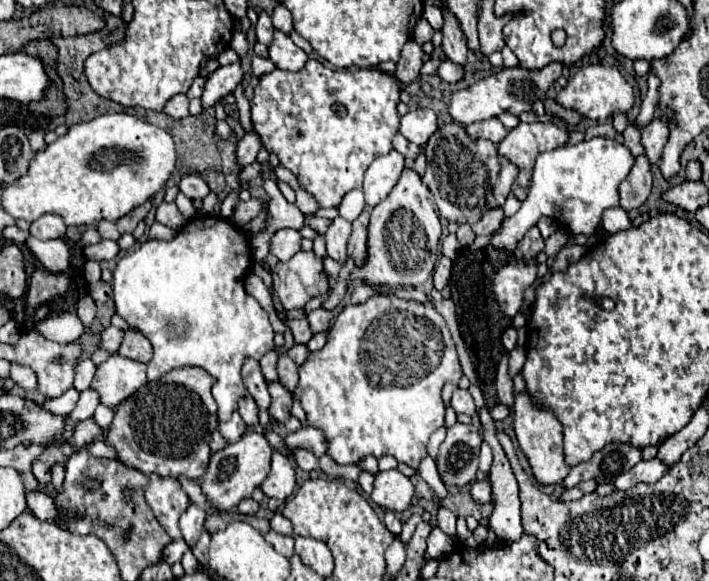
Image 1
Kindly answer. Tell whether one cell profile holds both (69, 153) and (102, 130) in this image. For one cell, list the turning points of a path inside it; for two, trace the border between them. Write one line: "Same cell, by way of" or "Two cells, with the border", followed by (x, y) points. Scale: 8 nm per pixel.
Same cell, by way of (90, 147)

